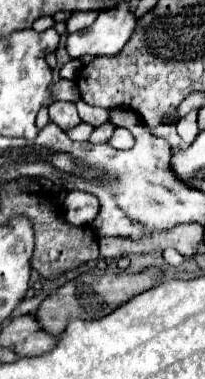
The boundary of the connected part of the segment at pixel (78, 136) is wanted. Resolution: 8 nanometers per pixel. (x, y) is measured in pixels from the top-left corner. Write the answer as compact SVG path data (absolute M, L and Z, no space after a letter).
M81 122L77 128L69 130L69 134L73 136L73 140L87 140L91 136L91 132L93 132L93 126L87 124L87 122Z

